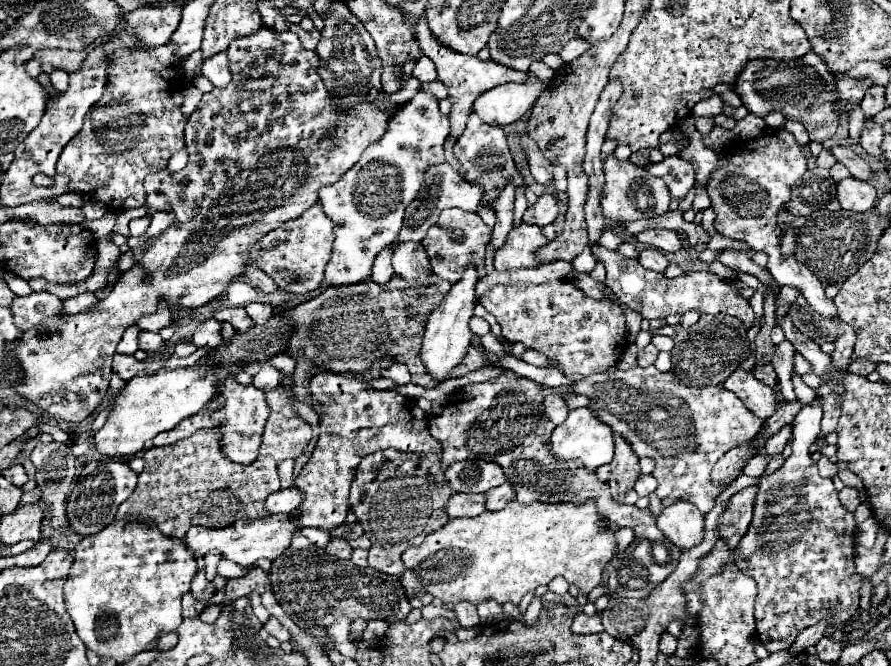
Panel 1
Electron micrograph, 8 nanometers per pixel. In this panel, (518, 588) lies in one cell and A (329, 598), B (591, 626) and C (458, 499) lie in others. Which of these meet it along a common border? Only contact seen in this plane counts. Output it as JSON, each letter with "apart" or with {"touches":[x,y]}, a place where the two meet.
{"A":{"touches":[403,587]},"B":"apart","C":{"touches":[467,516]}}

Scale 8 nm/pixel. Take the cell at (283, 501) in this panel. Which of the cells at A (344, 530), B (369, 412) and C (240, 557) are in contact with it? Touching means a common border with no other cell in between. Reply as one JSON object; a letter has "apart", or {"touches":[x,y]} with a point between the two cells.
{"A":"apart","B":{"touches":[303,495]},"C":{"touches":[278,513]}}

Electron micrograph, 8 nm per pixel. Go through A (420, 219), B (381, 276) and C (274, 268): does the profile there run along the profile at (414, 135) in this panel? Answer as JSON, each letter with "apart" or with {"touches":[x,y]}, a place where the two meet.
{"A":{"touches":[415,198]},"B":{"touches":[375,258]},"C":{"touches":[333,242]}}

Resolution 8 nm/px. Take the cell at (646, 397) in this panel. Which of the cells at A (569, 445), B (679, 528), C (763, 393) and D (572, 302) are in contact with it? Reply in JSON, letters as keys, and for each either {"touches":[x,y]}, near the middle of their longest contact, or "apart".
{"A":{"touches":[601,420]},"B":{"touches":[692,504]},"C":{"touches":[743,402]},"D":{"touches":[588,375]}}

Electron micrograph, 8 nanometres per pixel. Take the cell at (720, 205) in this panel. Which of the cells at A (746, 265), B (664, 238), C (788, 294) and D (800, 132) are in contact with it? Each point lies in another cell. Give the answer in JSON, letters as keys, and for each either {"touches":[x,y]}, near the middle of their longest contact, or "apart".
{"A":{"touches":[772,277]},"B":"apart","C":{"touches":[791,286]},"D":{"touches":[792,134]}}

